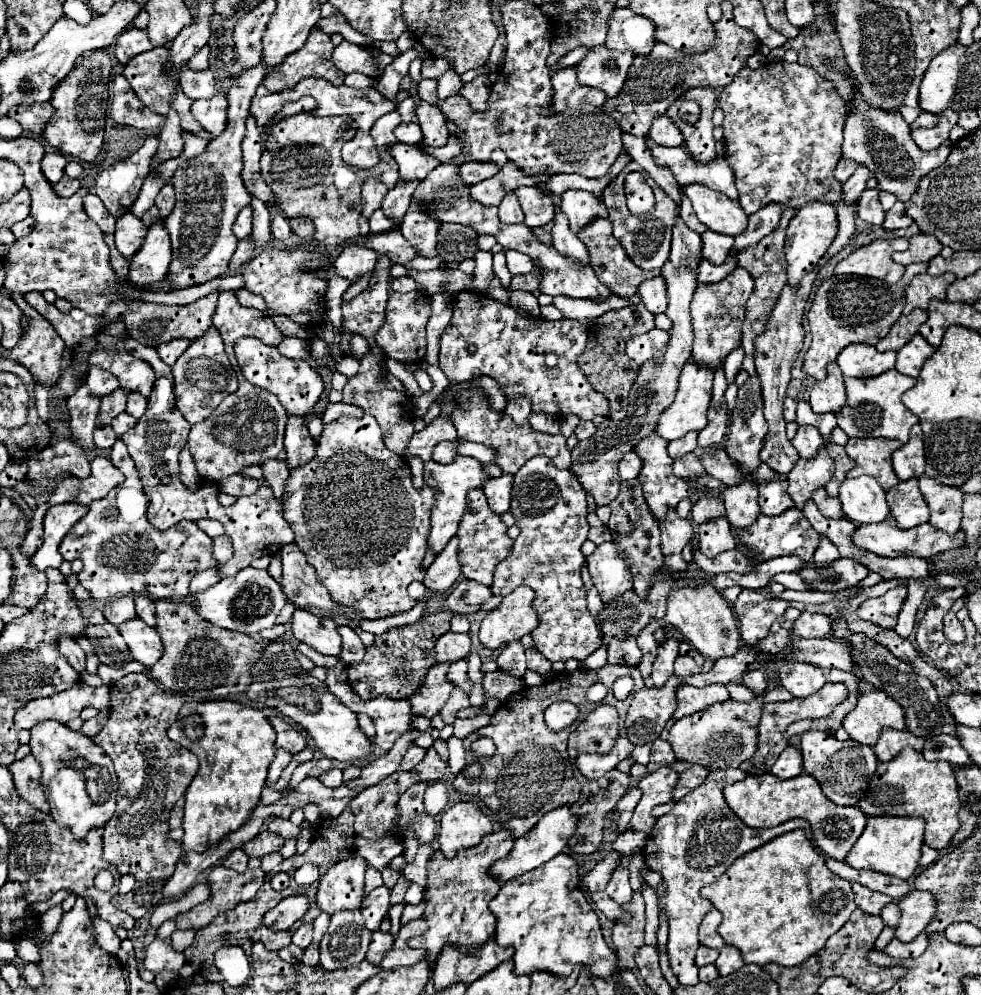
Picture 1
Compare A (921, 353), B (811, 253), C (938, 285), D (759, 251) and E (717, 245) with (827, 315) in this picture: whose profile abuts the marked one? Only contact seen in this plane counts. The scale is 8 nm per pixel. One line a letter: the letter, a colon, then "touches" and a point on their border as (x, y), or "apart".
A: apart
B: apart
C: touches (904, 302)
D: apart
E: apart

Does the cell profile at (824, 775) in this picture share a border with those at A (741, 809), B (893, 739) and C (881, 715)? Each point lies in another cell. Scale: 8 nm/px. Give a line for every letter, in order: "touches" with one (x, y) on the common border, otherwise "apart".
A: touches (824, 793)
B: touches (876, 754)
C: touches (861, 743)

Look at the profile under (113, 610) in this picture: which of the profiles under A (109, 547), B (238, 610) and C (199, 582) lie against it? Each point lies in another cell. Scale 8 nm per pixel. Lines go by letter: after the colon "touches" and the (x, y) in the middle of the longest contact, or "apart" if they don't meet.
A: touches (117, 597)
B: apart
C: apart

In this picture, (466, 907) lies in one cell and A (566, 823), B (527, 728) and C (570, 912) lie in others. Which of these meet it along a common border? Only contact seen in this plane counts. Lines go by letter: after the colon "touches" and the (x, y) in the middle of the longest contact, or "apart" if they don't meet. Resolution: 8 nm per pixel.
A: touches (495, 861)
B: touches (509, 831)
C: touches (491, 911)

